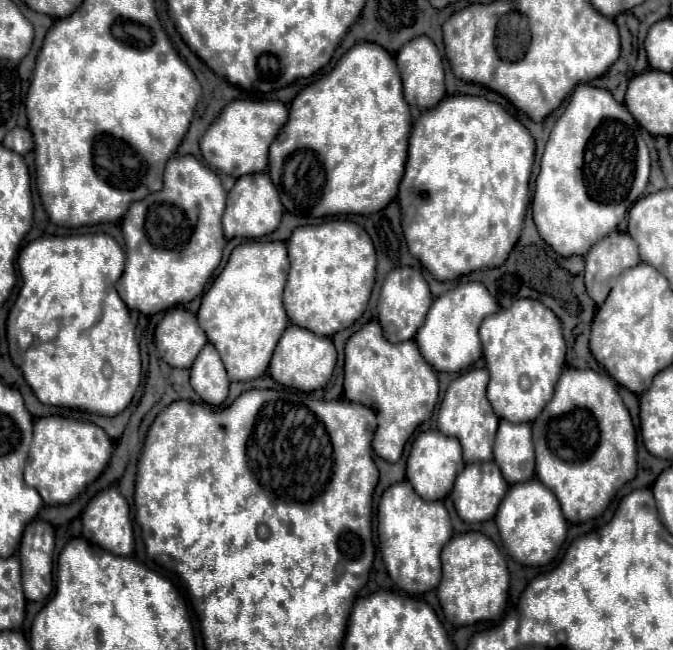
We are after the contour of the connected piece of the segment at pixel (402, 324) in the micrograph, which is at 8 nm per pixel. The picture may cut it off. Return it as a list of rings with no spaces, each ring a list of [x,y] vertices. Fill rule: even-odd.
[[[413,267],[393,269],[385,277],[385,283],[383,283],[381,295],[379,295],[379,303],[377,303],[379,323],[383,327],[385,339],[389,339],[391,343],[401,343],[401,341],[413,339],[415,331],[423,325],[423,319],[425,319],[431,303],[433,303],[433,295],[419,269],[413,269]]]

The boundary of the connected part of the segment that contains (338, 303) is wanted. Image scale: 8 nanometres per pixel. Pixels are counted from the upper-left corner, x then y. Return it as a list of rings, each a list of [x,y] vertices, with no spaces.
[[[347,218],[325,220],[321,225],[297,227],[287,241],[287,249],[291,269],[283,293],[283,305],[291,323],[313,331],[319,337],[333,337],[337,331],[351,327],[367,309],[375,283],[375,249],[367,231]]]

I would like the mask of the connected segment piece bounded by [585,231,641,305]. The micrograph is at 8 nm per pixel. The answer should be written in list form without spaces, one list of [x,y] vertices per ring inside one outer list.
[[[615,231],[599,239],[599,243],[595,243],[595,247],[585,255],[585,287],[591,299],[601,305],[621,271],[637,265],[639,261],[637,245],[627,233]]]

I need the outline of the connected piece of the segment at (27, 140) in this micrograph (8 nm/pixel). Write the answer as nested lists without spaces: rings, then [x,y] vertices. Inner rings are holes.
[[[15,127],[11,129],[5,139],[3,139],[3,147],[19,153],[19,155],[25,155],[33,149],[33,137],[31,137],[31,131],[29,129],[23,129],[23,127]]]

